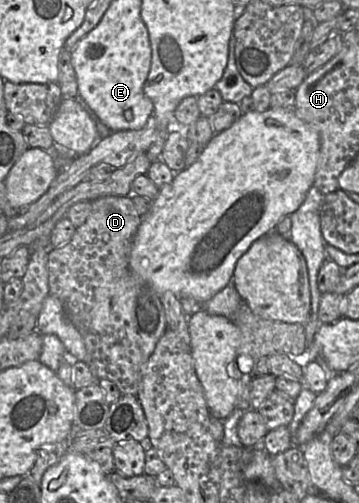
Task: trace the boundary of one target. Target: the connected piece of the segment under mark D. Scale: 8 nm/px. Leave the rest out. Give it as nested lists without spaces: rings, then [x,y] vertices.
[[[105,196],[91,203],[90,215],[76,228],[70,242],[48,253],[49,293],[59,299],[66,316],[84,339],[88,366],[95,377],[114,382],[122,395],[136,396],[143,366],[167,329],[165,312],[157,293],[129,266],[133,239],[142,221],[131,196]]]

